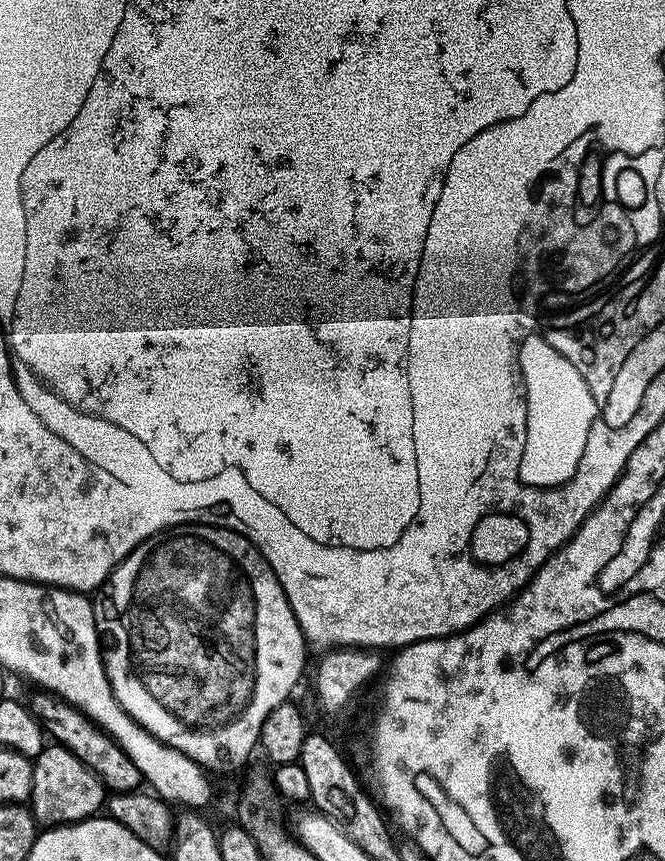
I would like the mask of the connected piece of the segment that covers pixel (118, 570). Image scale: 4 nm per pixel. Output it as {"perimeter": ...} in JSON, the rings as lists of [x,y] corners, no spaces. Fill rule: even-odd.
{"perimeter":[[[178,524],[175,528],[169,528],[151,536],[148,540],[143,540],[138,547],[135,548],[129,556],[112,571],[108,580],[99,589],[98,597],[94,607],[96,610],[96,631],[100,634],[100,642],[104,653],[104,669],[110,678],[110,686],[114,690],[114,694],[118,698],[118,702],[126,710],[126,714],[130,714],[130,718],[134,718],[134,722],[138,722],[147,732],[154,734],[154,738],[158,738],[166,746],[170,746],[174,750],[178,750],[182,754],[186,754],[194,762],[198,762],[205,769],[213,770],[212,768],[236,768],[239,764],[244,764],[248,760],[248,755],[252,751],[257,751],[260,735],[262,734],[262,726],[266,722],[266,718],[270,718],[270,710],[274,710],[274,706],[285,703],[289,699],[288,696],[296,688],[296,683],[300,680],[300,675],[304,672],[304,648],[306,649],[306,641],[302,630],[296,621],[296,615],[292,613],[290,602],[286,598],[286,594],[282,590],[282,586],[278,582],[278,578],[274,574],[274,570],[266,562],[266,558],[262,558],[260,553],[249,540],[246,539],[240,532],[235,532],[229,528],[217,528],[215,524]]]}

